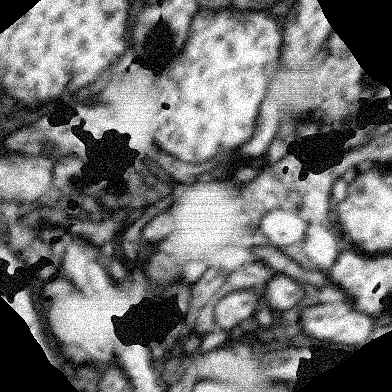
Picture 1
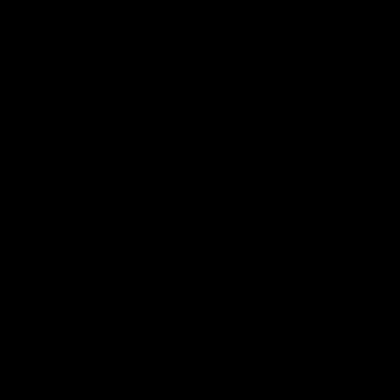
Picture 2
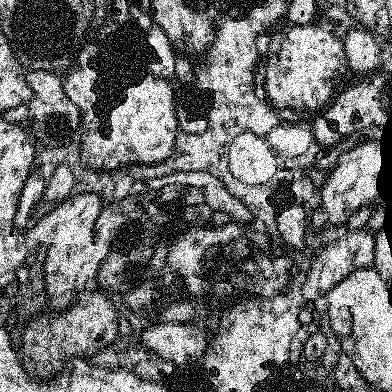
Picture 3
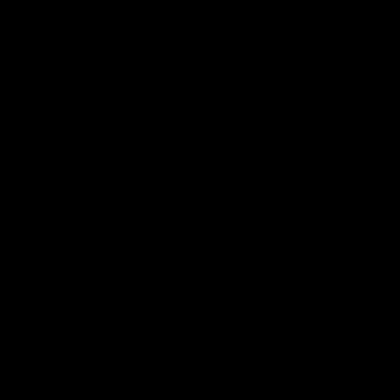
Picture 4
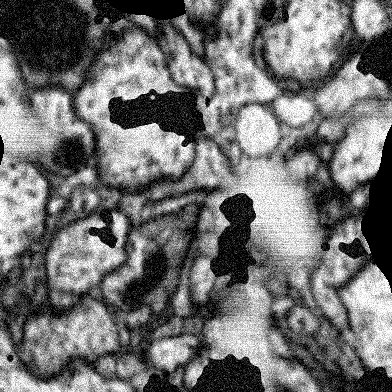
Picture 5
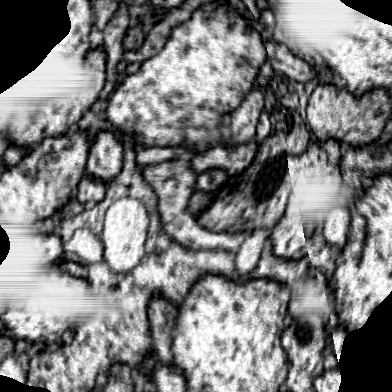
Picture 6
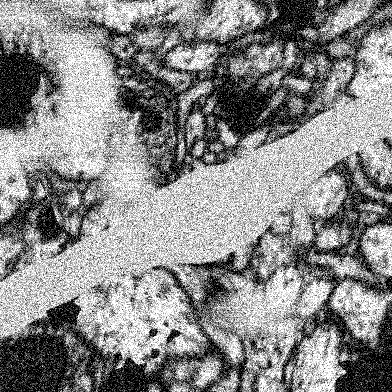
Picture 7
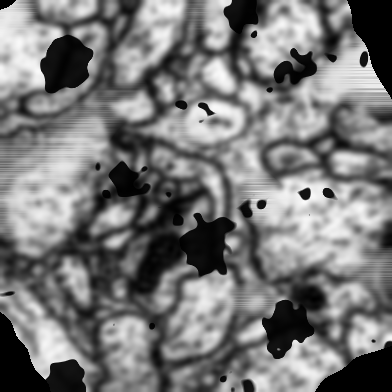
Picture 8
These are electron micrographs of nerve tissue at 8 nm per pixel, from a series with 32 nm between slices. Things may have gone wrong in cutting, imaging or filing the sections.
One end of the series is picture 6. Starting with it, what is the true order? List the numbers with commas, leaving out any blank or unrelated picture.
6, 8, 3, 5, 7, 1

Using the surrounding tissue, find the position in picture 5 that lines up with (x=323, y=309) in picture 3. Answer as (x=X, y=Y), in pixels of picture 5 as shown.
(x=303, y=288)

